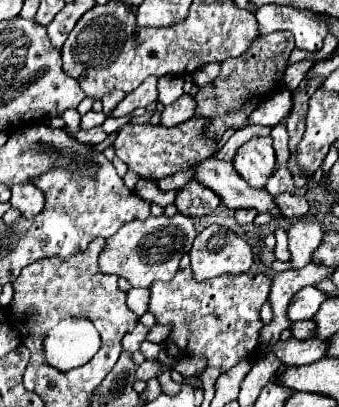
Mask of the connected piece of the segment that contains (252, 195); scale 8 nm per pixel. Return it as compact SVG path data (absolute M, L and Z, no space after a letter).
M203 160L195 172L195 180L209 186L225 206L229 208L253 208L257 212L267 212L273 218L281 218L279 206L265 188L251 188L233 168L231 162Z

